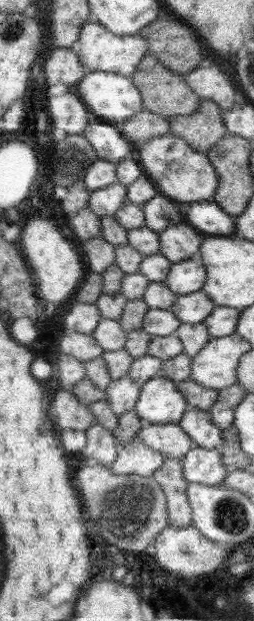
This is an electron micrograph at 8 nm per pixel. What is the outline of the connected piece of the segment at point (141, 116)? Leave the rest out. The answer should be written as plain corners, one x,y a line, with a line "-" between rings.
146,110
130,116
117,128
135,149
144,146
151,138
170,134
169,117

